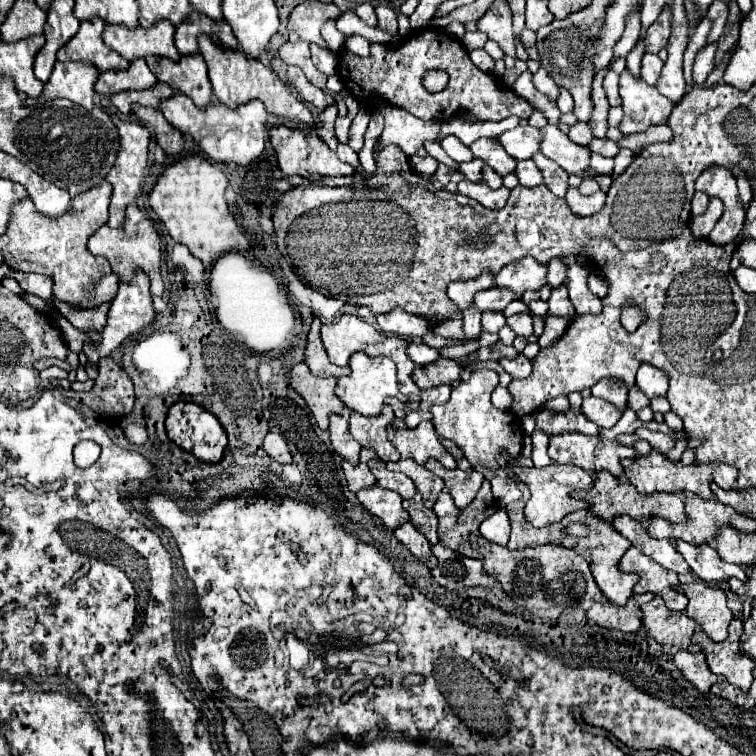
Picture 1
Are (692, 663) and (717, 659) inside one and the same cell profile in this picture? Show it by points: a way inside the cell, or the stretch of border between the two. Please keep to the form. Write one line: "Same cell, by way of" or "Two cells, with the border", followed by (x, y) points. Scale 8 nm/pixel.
Two cells, with the border (701, 651), (705, 652), (705, 659), (708, 668), (710, 668), (710, 670), (714, 674), (723, 676), (725, 678), (725, 681)

